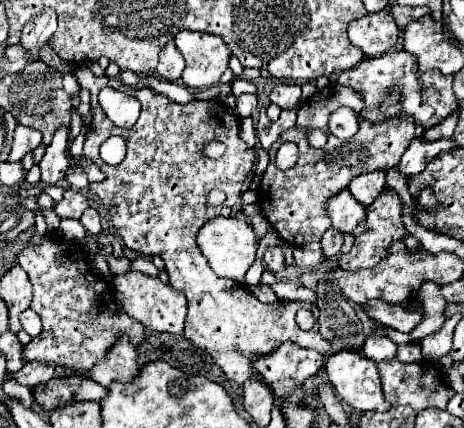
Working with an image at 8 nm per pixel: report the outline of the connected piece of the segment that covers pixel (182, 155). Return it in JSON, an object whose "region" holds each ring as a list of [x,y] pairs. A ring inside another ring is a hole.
{"region":[[[109,79],[107,83],[123,93],[135,95],[141,101],[141,117],[133,131],[115,127],[99,107],[97,95],[91,93],[93,119],[85,135],[83,155],[97,163],[105,175],[103,181],[91,183],[91,191],[109,209],[113,227],[129,249],[145,257],[159,255],[165,261],[169,285],[185,293],[189,301],[185,339],[199,349],[209,349],[211,359],[221,367],[225,377],[239,385],[249,379],[265,381],[251,361],[275,351],[285,341],[327,353],[331,345],[317,331],[317,323],[309,331],[301,331],[295,325],[295,313],[301,307],[311,309],[315,317],[319,315],[315,303],[275,301],[265,305],[241,283],[217,277],[197,247],[197,231],[209,219],[217,217],[223,207],[235,205],[241,187],[257,163],[255,149],[239,137],[239,119],[229,113],[219,99],[179,105],[149,87],[129,87],[119,79]],[[111,135],[121,135],[127,143],[127,157],[117,167],[103,163],[99,157],[101,143]],[[211,141],[227,145],[221,159],[209,159],[203,153],[203,147]],[[211,189],[221,189],[227,195],[221,207],[207,207],[207,193]]]}

